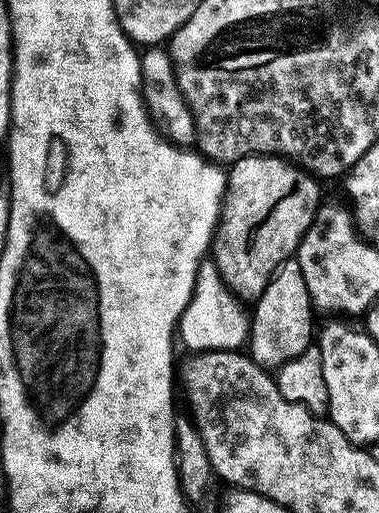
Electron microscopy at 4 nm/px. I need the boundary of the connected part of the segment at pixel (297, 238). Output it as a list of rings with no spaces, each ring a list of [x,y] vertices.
[[[280,154],[243,156],[227,169],[220,223],[210,256],[233,296],[244,302],[255,301],[266,290],[276,267],[295,257],[322,203],[319,183],[313,173]]]

